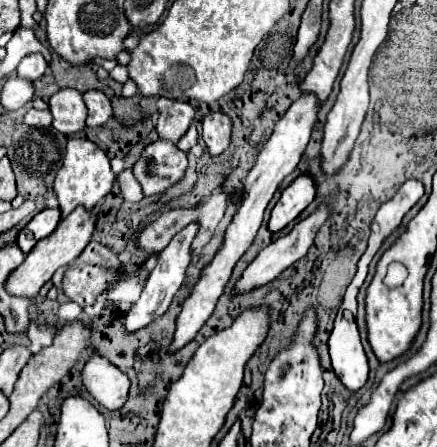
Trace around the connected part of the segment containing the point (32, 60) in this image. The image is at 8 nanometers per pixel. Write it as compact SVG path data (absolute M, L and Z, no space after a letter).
M28 54L28 56L22 58L22 62L20 62L20 66L18 66L16 72L18 72L20 78L38 80L44 74L46 66L48 66L48 62L44 60L42 54Z

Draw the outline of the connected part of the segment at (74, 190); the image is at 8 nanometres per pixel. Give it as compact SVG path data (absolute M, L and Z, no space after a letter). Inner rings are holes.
M86 138L68 140L64 162L62 162L60 170L56 172L56 180L54 180L54 194L58 198L58 208L62 212L62 218L66 218L80 204L88 210L94 208L112 190L114 178L116 178L116 174L110 168L108 156L94 142L90 142Z

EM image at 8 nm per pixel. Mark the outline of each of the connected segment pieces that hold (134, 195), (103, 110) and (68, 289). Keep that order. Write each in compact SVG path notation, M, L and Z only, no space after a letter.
M124 170L118 174L118 188L122 192L122 198L126 202L140 202L144 198L142 194L142 188L138 184L138 180L134 178L132 170Z
M88 90L84 94L84 104L88 108L88 118L86 118L88 128L102 126L112 116L110 100L100 90Z
M92 240L64 272L62 290L72 302L86 308L92 306L108 284L116 282L120 276L116 254Z

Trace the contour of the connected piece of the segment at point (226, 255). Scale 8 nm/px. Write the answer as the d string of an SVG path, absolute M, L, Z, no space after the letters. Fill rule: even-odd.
M304 94L302 98L298 98L288 110L284 116L280 116L280 120L276 122L274 126L274 132L270 134L270 138L264 142L262 150L258 152L256 156L256 162L254 166L250 168L250 172L246 174L246 178L242 180L244 184L244 190L242 190L242 198L240 198L240 204L236 208L236 214L232 218L232 222L228 224L226 232L224 232L224 240L216 252L216 256L212 258L212 262L200 272L200 278L198 282L194 284L190 296L184 300L182 304L182 312L178 314L176 318L176 332L174 332L174 338L168 346L168 352L174 354L178 352L180 348L184 348L188 342L194 340L194 336L198 334L198 330L206 324L206 320L212 316L214 308L216 308L216 302L218 298L224 294L224 288L232 276L232 268L234 264L244 256L244 252L250 248L260 224L262 224L262 216L264 216L264 210L268 206L268 202L272 200L278 184L298 166L302 154L304 154L304 148L310 140L310 134L312 134L312 128L316 124L316 114L318 114L318 108L320 108L320 102L316 96L312 94Z

